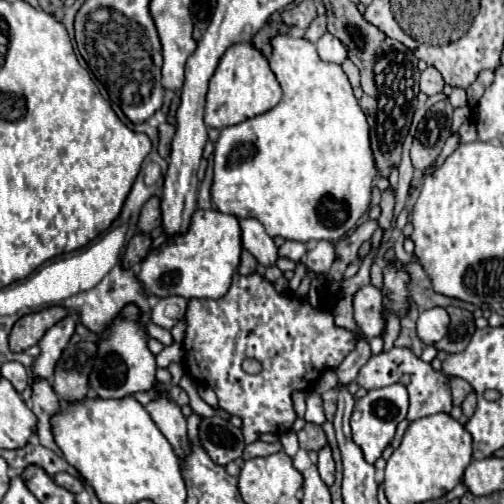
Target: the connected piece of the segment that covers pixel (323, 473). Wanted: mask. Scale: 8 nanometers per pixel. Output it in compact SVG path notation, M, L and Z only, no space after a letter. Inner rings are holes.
M324 445L318 451L318 471L322 481L330 487L334 483L334 459L332 459L332 447Z

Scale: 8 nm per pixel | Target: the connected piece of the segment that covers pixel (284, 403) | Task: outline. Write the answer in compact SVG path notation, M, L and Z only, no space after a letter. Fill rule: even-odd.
M236 273L234 279L232 279L230 291L228 291L222 299L216 299L216 301L212 301L212 299L190 299L184 319L186 319L186 333L184 333L184 341L182 341L182 347L184 347L184 361L182 361L182 367L184 367L186 375L190 375L194 381L204 383L204 385L208 385L210 389L214 389L214 393L218 395L220 409L224 409L228 415L236 415L236 417L242 419L240 431L242 431L246 443L254 443L254 441L256 441L260 435L264 435L264 433L282 435L282 433L290 431L290 429L292 429L292 423L298 419L298 415L296 415L296 411L294 411L294 403L292 403L292 393L294 393L296 389L300 389L300 391L310 391L324 369L334 369L334 367L338 367L338 365L344 361L344 357L352 351L352 333L346 331L346 329L342 329L342 327L338 327L338 325L334 323L334 317L332 317L330 307L312 309L306 299L298 299L298 297L294 299L294 297L290 297L290 295L280 295L280 293L274 291L272 283L266 281L266 279L262 279L258 273L256 273L256 275L248 275L248 277ZM246 357L254 357L254 359L258 359L258 361L262 363L262 371L260 371L258 375L248 375L248 373L240 371L240 365L242 365L242 361L244 361Z

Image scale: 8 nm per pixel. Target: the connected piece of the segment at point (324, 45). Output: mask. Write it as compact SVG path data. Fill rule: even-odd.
M324 33L318 41L316 41L316 47L318 47L318 55L322 61L330 61L330 63L342 63L348 55L346 55L346 47L342 45L340 39L336 39L334 35L330 33Z

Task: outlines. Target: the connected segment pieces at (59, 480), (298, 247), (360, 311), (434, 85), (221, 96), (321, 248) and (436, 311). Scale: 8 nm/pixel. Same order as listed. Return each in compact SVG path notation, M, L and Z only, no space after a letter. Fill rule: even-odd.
M56 473L52 479L54 479L54 483L56 483L58 487L64 487L64 489L68 489L68 491L72 491L72 493L80 493L80 491L82 491L80 479L76 479L76 477L68 475L68 473Z
M286 241L282 247L280 247L280 257L286 257L286 259L292 259L292 261L302 261L304 255L306 255L308 247L304 243L298 243L298 241Z
M366 285L354 295L354 319L366 337L384 333L384 321L380 321L382 293L374 285Z
M428 67L420 73L420 91L426 93L426 95L436 95L440 93L444 87L444 81L442 81L442 75L434 69L434 67Z
M236 43L224 53L216 73L210 79L204 121L208 127L214 127L214 129L238 125L250 117L262 115L272 107L276 107L280 101L280 95L282 95L280 85L274 73L270 71L266 57L252 45Z
M318 241L310 247L308 257L306 257L306 267L310 271L314 271L316 275L328 273L332 263L334 263L336 255L334 255L334 245L328 241Z
M434 307L434 309L420 313L418 323L416 323L416 333L424 345L434 345L448 331L448 323L450 323L450 317L446 309Z

